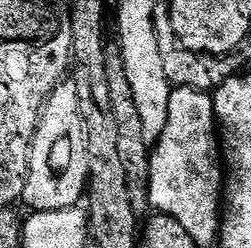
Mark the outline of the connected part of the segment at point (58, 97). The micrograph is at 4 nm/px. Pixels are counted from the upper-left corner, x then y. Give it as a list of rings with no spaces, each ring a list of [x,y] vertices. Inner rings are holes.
[[[63,81],[46,98],[46,105],[38,118],[38,128],[30,143],[30,172],[21,202],[27,203],[31,212],[77,207],[87,194],[89,182],[88,137],[84,137],[76,85],[72,81]]]

